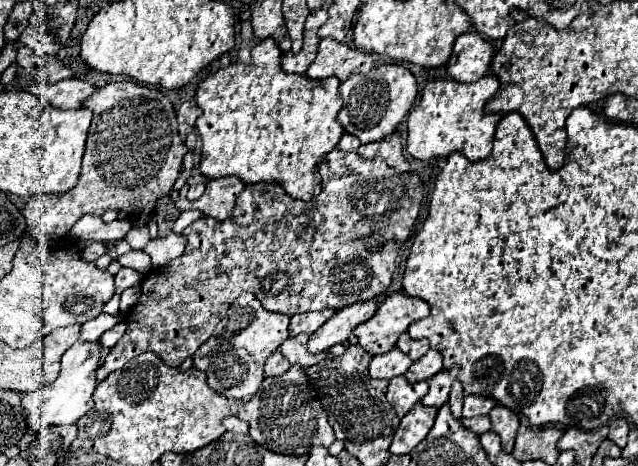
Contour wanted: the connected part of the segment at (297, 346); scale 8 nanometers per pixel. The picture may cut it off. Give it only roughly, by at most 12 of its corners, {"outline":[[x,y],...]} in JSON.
{"outline":[[306,333],[288,339],[278,347],[290,365],[310,367],[336,358],[332,353],[308,353]]}

